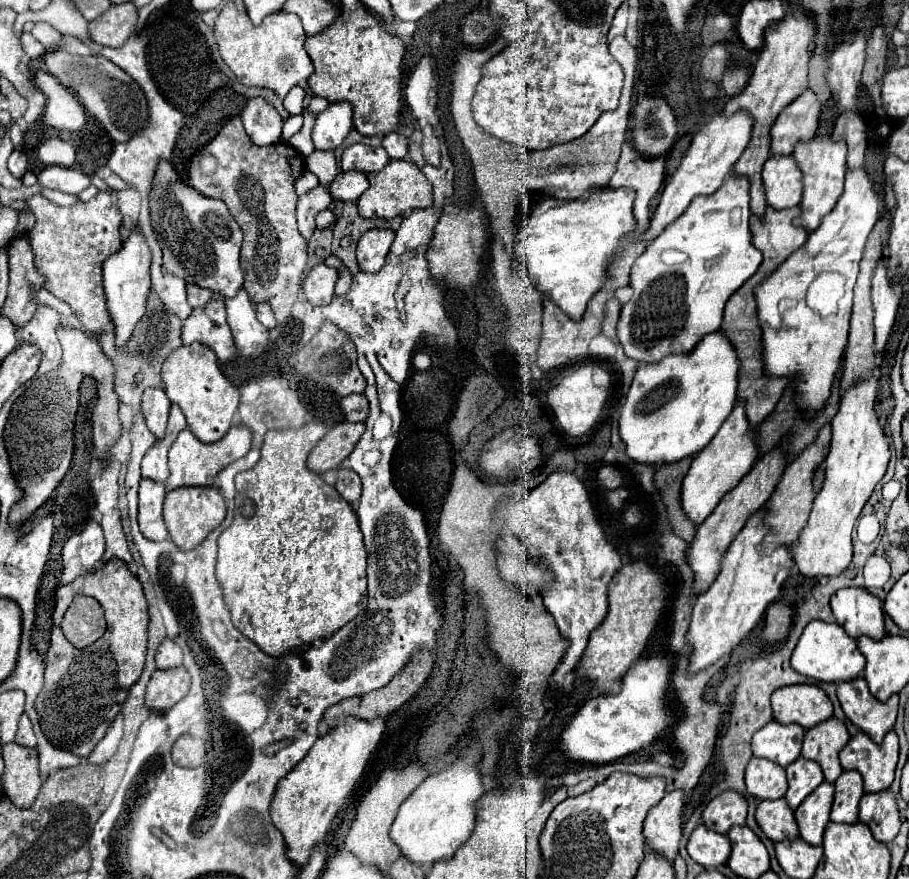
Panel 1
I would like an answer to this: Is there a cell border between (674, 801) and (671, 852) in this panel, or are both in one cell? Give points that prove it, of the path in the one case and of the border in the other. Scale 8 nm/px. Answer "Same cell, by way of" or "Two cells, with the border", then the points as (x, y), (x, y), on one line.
Same cell, by way of (662, 829), (670, 849)

